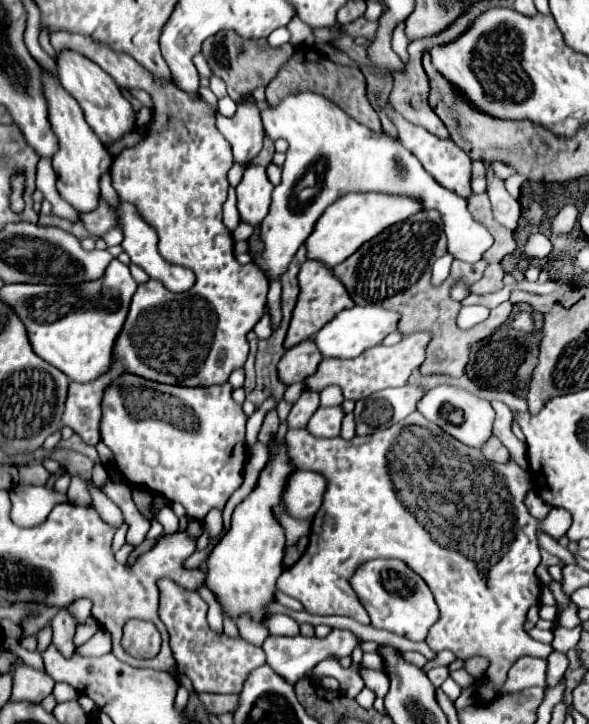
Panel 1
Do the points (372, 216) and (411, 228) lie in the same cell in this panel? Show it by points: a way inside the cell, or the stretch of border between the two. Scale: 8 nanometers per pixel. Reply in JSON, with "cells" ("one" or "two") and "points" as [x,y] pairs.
{"cells":"two","points":[[332,270],[336,265],[348,259],[366,241],[373,239],[384,229],[396,223],[404,222],[408,217],[419,213],[422,209]]}

